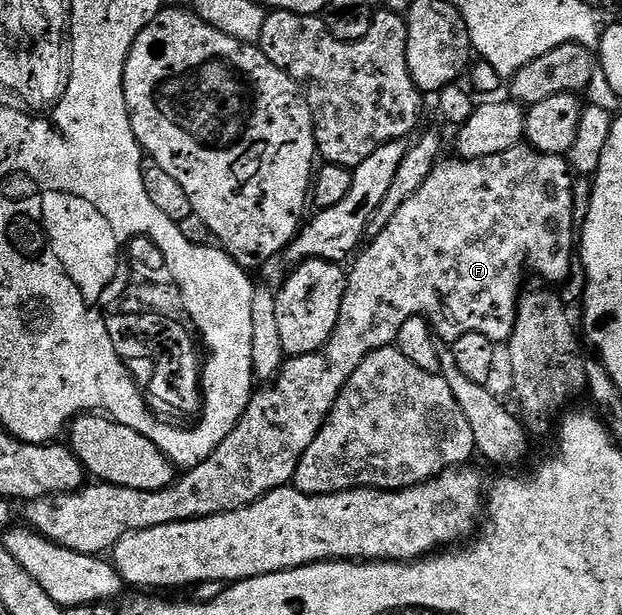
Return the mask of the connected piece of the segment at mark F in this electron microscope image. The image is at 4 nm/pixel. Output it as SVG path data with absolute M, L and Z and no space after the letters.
M527 145L515 147L506 153L494 153L494 157L482 157L481 159L451 158L445 158L437 163L435 169L430 173L430 177L426 177L426 181L422 181L422 189L418 189L418 193L414 193L414 197L410 197L410 201L406 201L406 205L402 205L402 209L398 209L398 213L394 213L394 217L390 217L390 225L386 225L386 229L382 229L382 233L378 233L378 237L371 239L367 246L355 256L354 262L351 264L353 267L350 267L350 274L348 276L348 288L342 297L342 313L338 313L338 325L334 329L330 341L326 341L326 345L322 345L322 349L318 349L314 353L306 353L305 355L289 358L285 362L284 368L281 369L280 374L276 376L274 386L261 386L253 394L251 401L246 405L246 409L238 421L238 425L234 425L234 429L226 437L226 441L222 441L222 445L218 445L218 449L214 449L214 453L210 453L210 457L206 457L206 461L202 461L197 467L187 468L177 478L176 482L171 483L166 489L158 489L157 491L126 489L118 485L96 481L91 484L93 487L85 485L78 491L60 491L57 495L47 495L41 499L30 499L23 504L25 519L23 522L29 528L39 531L51 543L58 544L59 547L65 547L83 555L100 557L105 553L111 552L116 543L122 541L129 531L155 529L158 526L170 525L174 522L186 522L188 519L206 518L208 515L218 515L226 511L240 510L254 502L258 502L260 498L266 497L272 490L289 486L295 480L300 459L306 453L306 449L310 449L310 441L314 441L314 437L322 429L322 425L326 421L334 401L338 401L346 381L350 381L350 377L354 377L354 369L358 369L358 365L362 365L362 361L366 361L366 357L370 353L374 353L383 347L393 346L398 337L398 329L402 329L402 324L410 321L410 317L423 315L431 323L433 332L449 345L466 333L482 333L482 337L490 337L490 341L494 341L498 345L507 344L508 338L511 337L512 330L514 329L516 304L519 303L522 288L525 286L525 284L523 285L523 267L528 263L529 269L537 271L548 282L545 283L548 285L556 285L552 283L562 282L571 273L572 263L574 267L574 236L572 234L571 219L574 175L565 156L544 155L541 151L536 151L533 147Z

